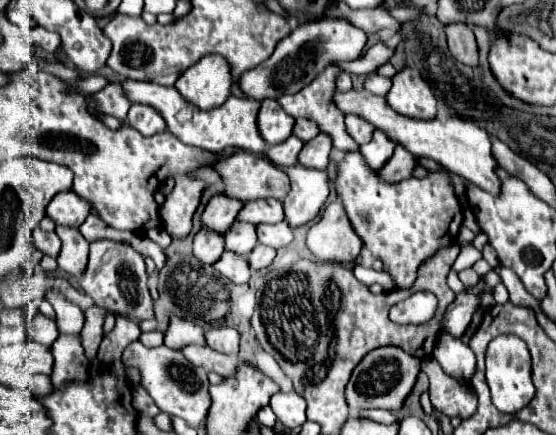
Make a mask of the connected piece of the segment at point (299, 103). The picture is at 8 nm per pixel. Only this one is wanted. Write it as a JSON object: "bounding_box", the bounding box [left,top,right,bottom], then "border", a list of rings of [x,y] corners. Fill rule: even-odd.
{"bounding_box":[277,66,359,152],"border":[[[329,66],[329,68],[325,68],[309,86],[305,86],[305,88],[299,90],[297,94],[287,94],[287,96],[279,98],[277,102],[279,102],[279,104],[283,106],[283,110],[285,110],[289,116],[293,116],[295,120],[297,120],[297,118],[309,118],[309,120],[317,122],[319,132],[323,132],[323,134],[327,134],[327,136],[331,138],[333,148],[347,152],[347,150],[357,150],[359,146],[357,146],[357,144],[353,142],[353,138],[347,136],[347,132],[343,130],[343,114],[339,114],[339,110],[335,110],[335,106],[331,106],[331,94],[335,92],[335,74],[337,74],[337,72],[341,72],[337,66]]]}

